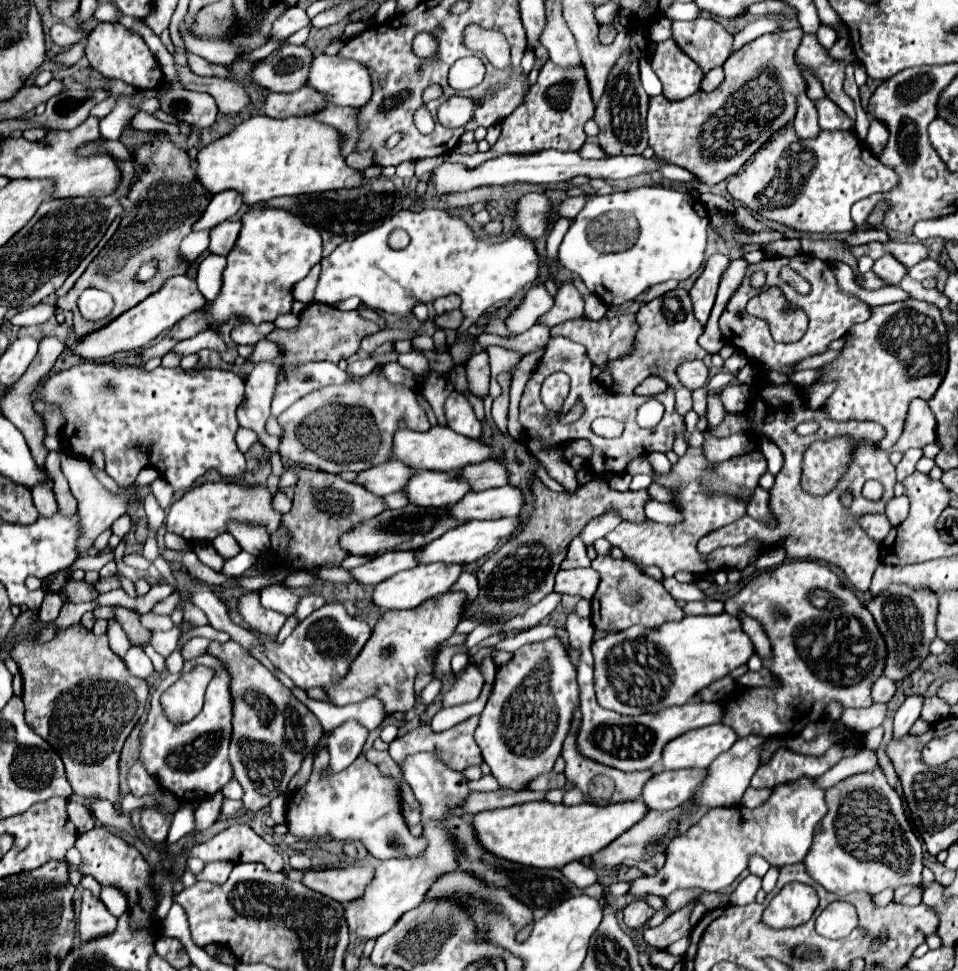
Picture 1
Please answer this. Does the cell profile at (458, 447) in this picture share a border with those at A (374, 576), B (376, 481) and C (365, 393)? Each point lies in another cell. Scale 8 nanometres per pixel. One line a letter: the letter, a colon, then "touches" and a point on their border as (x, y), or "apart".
A: apart
B: touches (403, 463)
C: touches (393, 443)

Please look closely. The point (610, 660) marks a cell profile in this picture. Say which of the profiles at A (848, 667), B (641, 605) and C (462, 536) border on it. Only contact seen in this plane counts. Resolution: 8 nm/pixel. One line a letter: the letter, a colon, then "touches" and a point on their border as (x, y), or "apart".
A: touches (730, 614)
B: touches (647, 627)
C: apart

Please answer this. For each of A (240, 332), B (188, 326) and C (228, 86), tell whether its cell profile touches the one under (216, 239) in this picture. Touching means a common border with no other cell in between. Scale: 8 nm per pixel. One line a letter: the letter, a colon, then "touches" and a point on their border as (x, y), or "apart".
A: apart
B: touches (236, 239)
C: apart

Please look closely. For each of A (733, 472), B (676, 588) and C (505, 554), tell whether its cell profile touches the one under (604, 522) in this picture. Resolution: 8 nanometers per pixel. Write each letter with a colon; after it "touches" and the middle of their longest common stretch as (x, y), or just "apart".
A: touches (611, 530)
B: apart
C: touches (598, 517)

